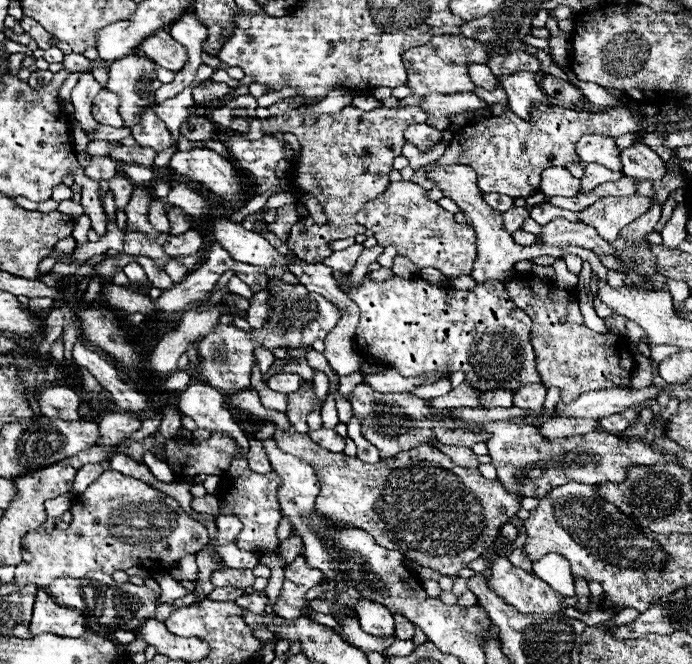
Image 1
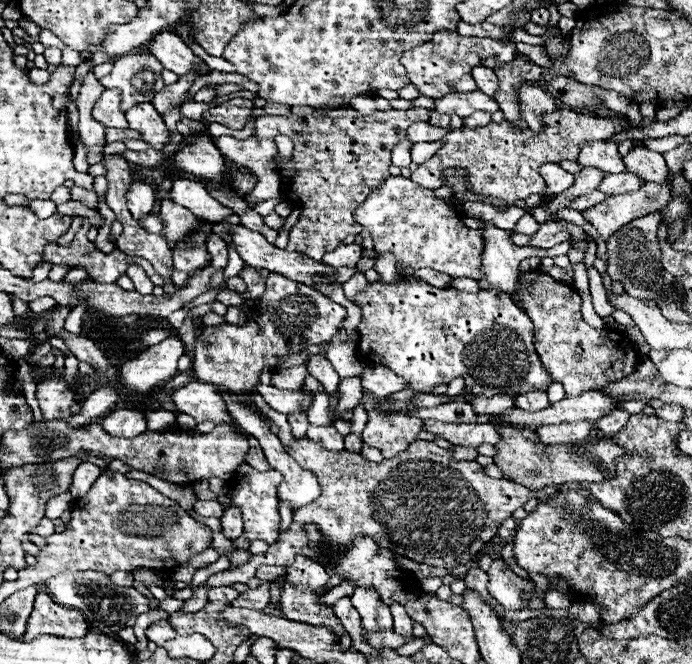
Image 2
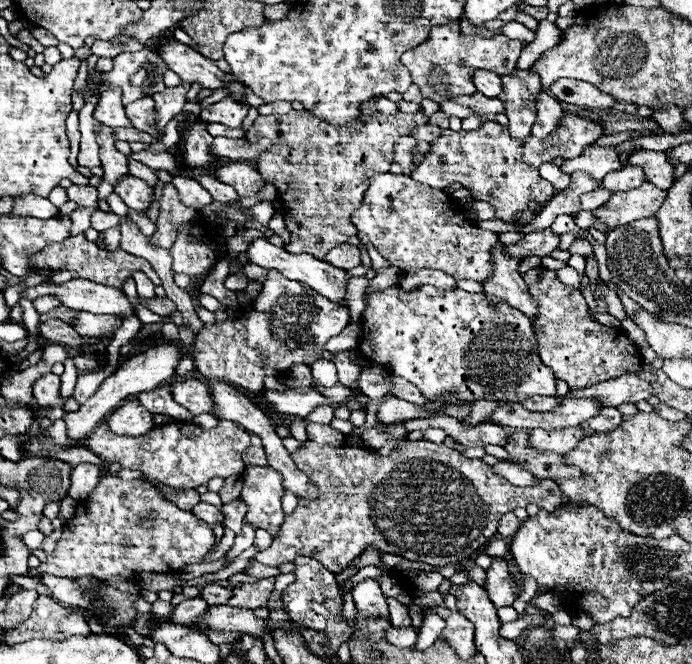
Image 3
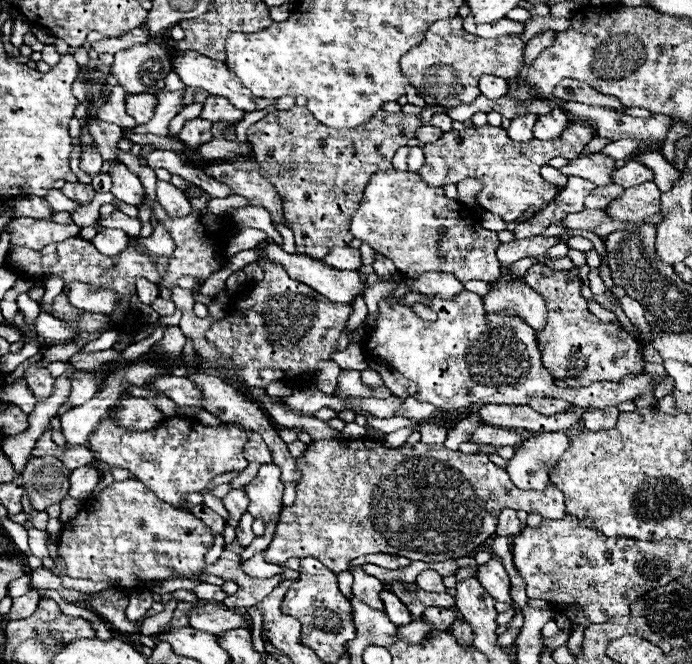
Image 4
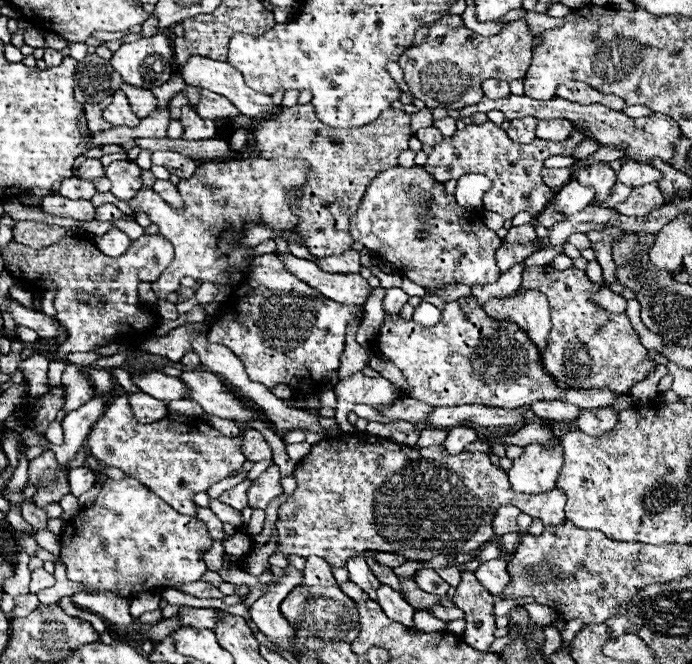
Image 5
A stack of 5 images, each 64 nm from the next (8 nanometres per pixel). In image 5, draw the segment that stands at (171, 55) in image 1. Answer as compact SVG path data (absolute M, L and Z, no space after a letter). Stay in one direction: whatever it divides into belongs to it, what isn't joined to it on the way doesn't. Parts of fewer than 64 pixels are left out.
M192 56L188 58L188 62L176 66L178 72L182 74L184 82L188 86L196 86L196 88L204 88L204 90L210 90L210 92L216 92L216 94L222 94L226 96L242 114L246 116L252 116L256 120L264 120L264 118L270 118L274 112L274 104L270 102L270 96L266 94L256 94L252 88L246 86L242 74L238 70L234 70L232 66L228 66L228 62L220 62L220 60L210 60L210 58L204 58L204 56Z

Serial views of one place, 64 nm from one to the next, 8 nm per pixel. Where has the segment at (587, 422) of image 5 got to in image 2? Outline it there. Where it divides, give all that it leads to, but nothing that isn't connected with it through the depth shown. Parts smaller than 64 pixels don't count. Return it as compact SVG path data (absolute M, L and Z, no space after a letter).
M614 410L612 414L600 418L600 420L596 422L596 428L598 428L600 434L604 434L604 436L614 436L614 434L618 434L618 432L626 426L628 418L630 418L630 414L628 414L626 410Z

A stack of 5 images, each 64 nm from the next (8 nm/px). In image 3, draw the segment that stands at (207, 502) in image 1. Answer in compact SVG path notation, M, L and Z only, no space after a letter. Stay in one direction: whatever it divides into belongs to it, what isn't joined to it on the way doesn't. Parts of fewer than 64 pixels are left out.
M200 502L200 504L196 504L196 506L192 508L192 512L194 512L200 520L204 520L204 522L208 522L208 524L222 522L222 510L216 508L216 506L212 506L212 504Z

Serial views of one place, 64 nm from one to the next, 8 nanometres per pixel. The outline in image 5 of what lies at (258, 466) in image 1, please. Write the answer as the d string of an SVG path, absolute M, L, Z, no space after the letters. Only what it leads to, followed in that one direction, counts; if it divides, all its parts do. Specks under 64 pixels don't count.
M246 430L244 432L244 438L242 438L242 454L248 460L252 460L252 462L272 460L272 450L264 442L264 438L262 438L262 434L258 430Z

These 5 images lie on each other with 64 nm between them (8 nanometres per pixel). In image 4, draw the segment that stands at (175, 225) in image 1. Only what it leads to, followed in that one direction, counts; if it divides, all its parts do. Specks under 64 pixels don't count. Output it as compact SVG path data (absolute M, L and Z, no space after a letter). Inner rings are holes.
M160 182L156 184L156 200L160 202L160 206L166 210L166 214L170 218L182 218L186 214L192 214L192 206L186 200L186 196L170 182ZM158 224L158 226L154 228L154 234L152 234L150 238L142 238L140 242L142 242L142 246L146 246L146 250L152 252L152 254L170 256L172 250L174 250L174 240L168 238L168 230L166 230L162 224Z

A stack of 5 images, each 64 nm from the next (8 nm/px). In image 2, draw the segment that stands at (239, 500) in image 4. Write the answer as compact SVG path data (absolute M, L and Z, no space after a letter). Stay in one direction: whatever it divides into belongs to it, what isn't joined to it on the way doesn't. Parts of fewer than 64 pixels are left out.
M226 508L224 516L220 518L220 524L222 524L222 534L226 538L230 538L230 540L236 540L242 534L242 516L240 516L240 510Z

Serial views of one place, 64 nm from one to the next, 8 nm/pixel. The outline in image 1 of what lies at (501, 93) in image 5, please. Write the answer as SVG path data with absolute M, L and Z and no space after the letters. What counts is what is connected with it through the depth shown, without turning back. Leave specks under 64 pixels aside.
M468 64L468 74L470 74L470 80L480 86L480 88L486 88L486 90L492 90L496 88L498 80L496 76L488 70L488 66L484 64Z

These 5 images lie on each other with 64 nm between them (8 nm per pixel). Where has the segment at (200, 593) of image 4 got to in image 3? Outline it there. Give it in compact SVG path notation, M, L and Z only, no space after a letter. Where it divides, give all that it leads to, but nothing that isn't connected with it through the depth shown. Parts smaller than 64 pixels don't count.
M210 584L206 588L200 590L200 596L210 604L210 606L220 606L220 604L228 604L228 600L234 596L232 590L222 588L218 584Z

